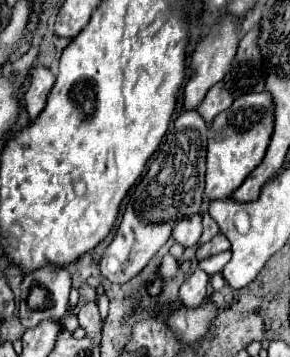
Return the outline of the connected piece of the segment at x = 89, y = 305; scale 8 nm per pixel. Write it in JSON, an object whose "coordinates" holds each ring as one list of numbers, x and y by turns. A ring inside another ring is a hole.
{"coordinates":[[85,301,77,313,79,325,87,329,87,337,95,337,95,341,101,339,101,317,97,309,97,301]]}

